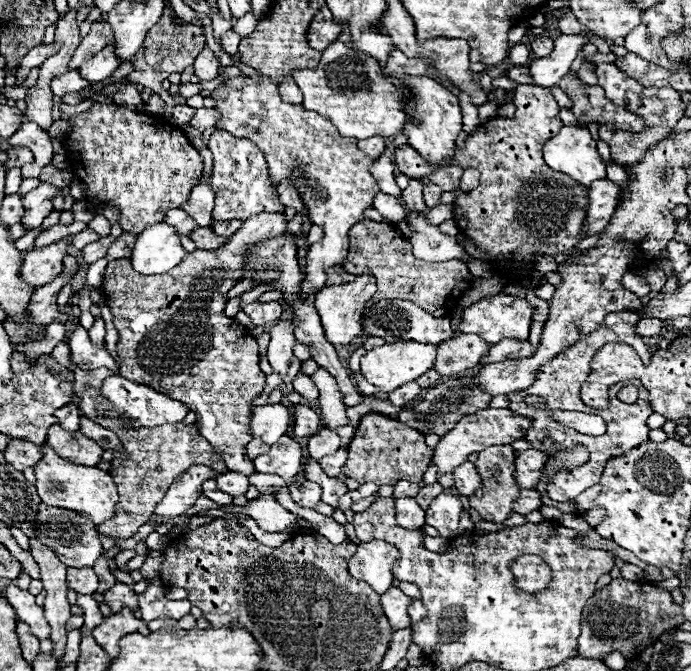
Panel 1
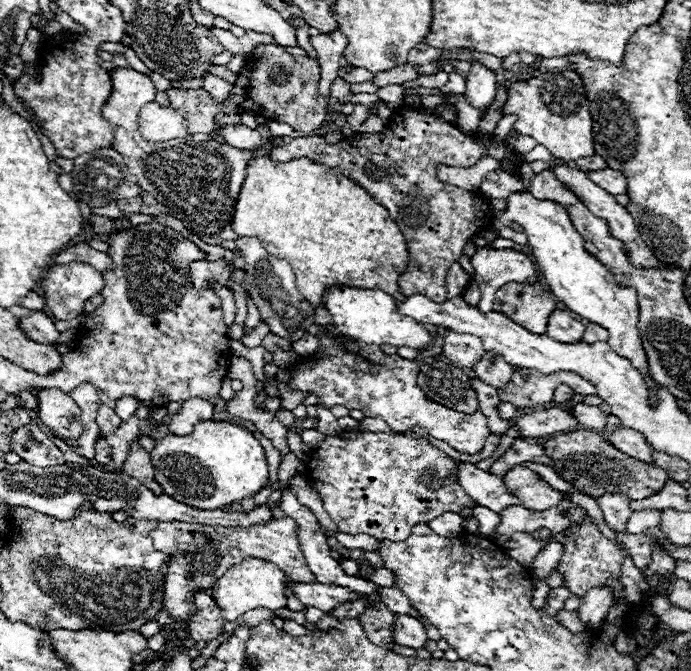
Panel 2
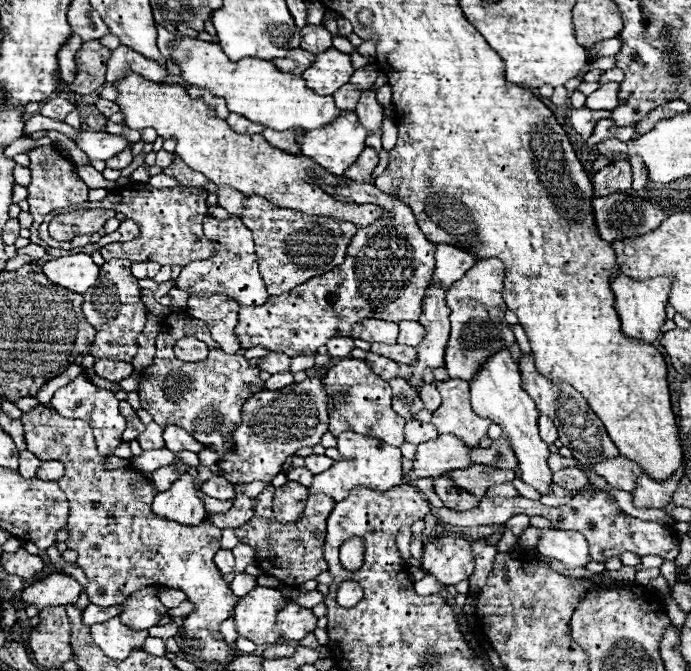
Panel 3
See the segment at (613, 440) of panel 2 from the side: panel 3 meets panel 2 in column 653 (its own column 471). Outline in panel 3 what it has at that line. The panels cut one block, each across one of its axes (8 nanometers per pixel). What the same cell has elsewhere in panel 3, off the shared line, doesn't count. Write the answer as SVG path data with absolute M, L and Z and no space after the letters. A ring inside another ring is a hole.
M442 434L436 440L418 444L414 470L408 476L404 476L404 480L412 484L416 478L436 478L450 470L468 468L472 464L470 452L472 448L466 448L466 444L458 440L458 436L450 434Z

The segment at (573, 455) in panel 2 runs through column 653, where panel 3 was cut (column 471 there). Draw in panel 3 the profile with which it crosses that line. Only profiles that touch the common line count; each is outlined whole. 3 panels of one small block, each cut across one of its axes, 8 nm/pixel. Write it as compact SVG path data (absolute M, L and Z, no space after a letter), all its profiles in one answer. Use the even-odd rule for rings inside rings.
M472 464L470 468L462 468L458 472L446 472L446 476L454 482L454 486L478 498L482 498L490 486L506 484L516 478L514 470L498 470L484 464Z

